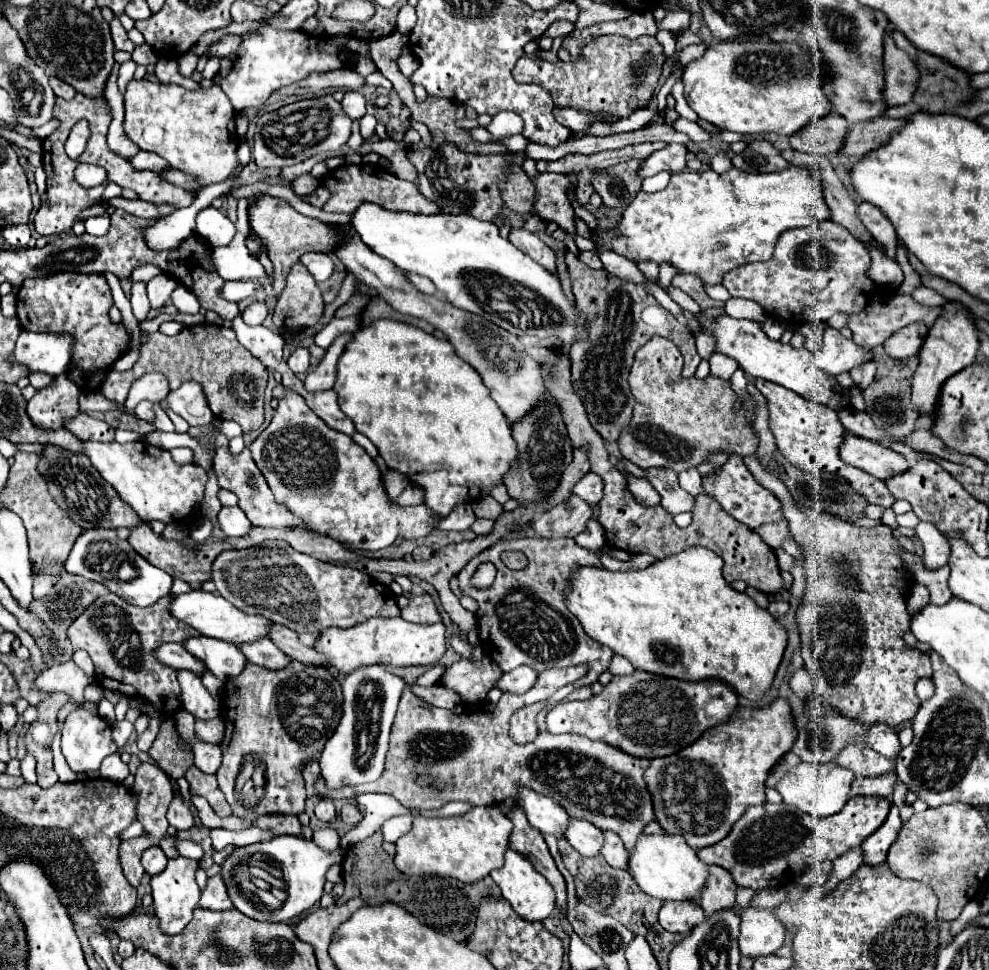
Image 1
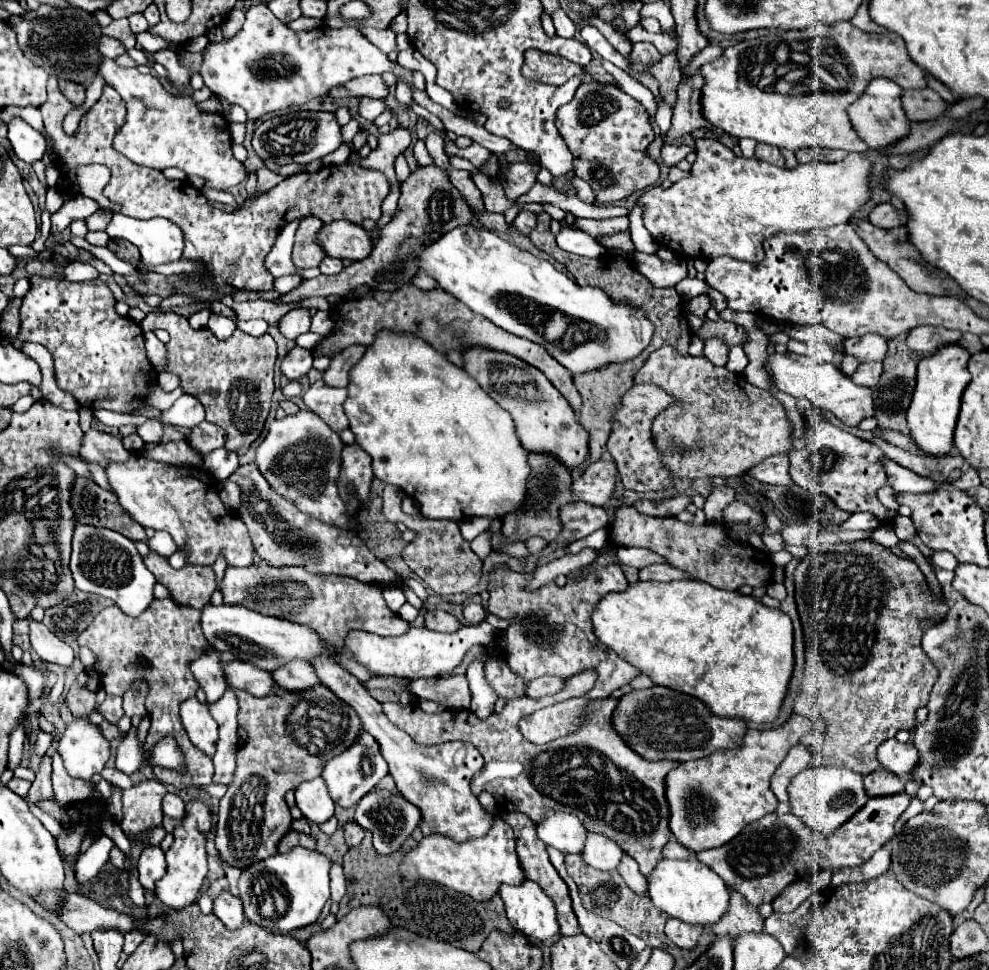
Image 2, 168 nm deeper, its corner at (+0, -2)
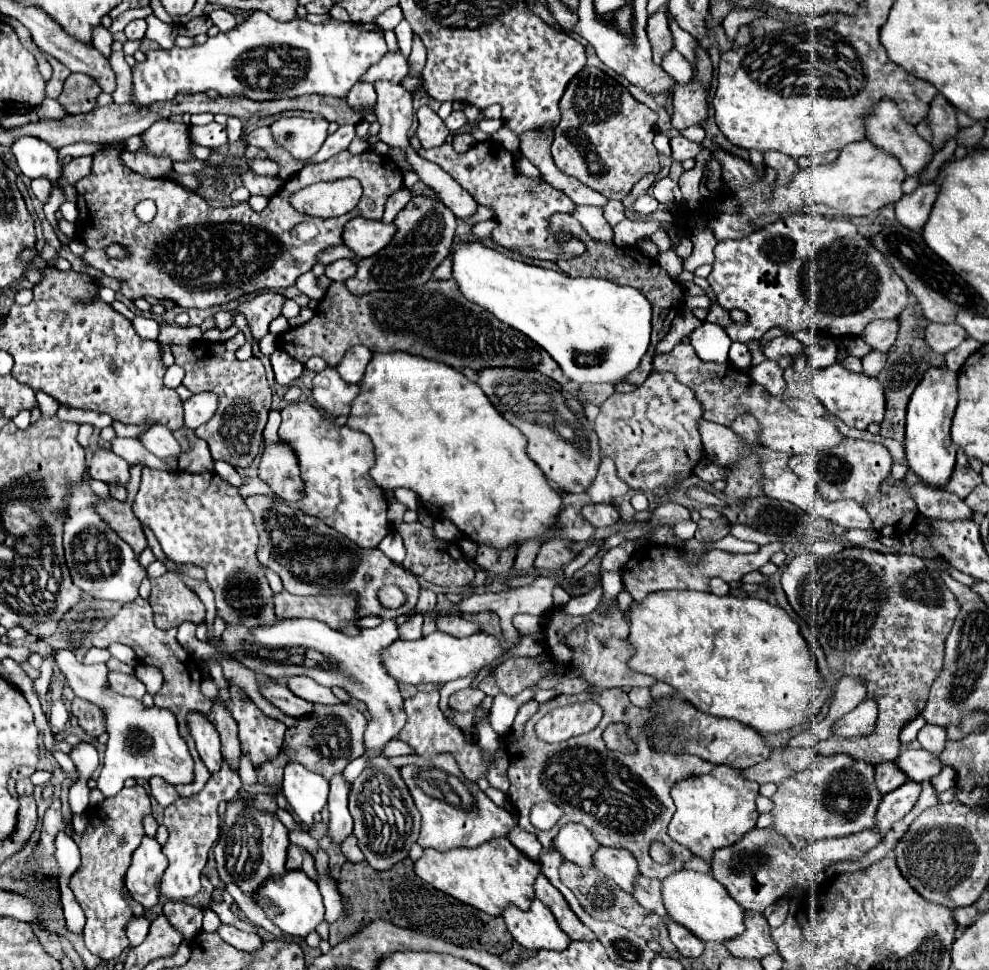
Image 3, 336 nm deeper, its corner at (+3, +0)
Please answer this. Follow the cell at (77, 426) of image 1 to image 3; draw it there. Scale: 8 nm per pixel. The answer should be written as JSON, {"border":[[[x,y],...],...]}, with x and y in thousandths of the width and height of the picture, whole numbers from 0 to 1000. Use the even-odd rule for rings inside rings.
{"border":[[[106,461],[96,463],[88,486],[94,494],[102,494],[106,498],[126,500],[130,496],[130,477]]]}

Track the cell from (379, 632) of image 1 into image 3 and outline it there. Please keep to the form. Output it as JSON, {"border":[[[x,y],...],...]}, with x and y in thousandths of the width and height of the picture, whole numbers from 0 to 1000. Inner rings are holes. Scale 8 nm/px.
{"border":[[[438,651],[422,661],[407,661],[401,659],[395,663],[395,667],[389,667],[387,671],[387,686],[391,694],[405,704],[452,704],[464,698],[474,696],[476,692],[484,692],[488,686],[501,681],[509,673],[507,663],[501,655],[482,652],[480,655],[462,659],[446,651]]]}

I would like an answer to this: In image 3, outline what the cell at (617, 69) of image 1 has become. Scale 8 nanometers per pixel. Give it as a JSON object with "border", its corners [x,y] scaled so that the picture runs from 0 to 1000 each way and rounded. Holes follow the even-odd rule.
{"border":[[[668,7],[662,15],[654,22],[654,38],[660,48],[660,65],[668,65],[670,57],[680,48],[676,24],[674,24],[674,7]]]}

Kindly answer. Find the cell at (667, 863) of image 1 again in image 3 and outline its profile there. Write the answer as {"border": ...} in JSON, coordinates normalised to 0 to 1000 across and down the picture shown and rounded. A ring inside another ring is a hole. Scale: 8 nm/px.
{"border":[[[691,896],[678,900],[668,908],[668,923],[676,945],[695,956],[701,964],[711,970],[735,970],[747,962],[751,962],[751,937],[745,929],[735,921],[735,916],[723,908],[719,900],[705,900],[699,896]]]}

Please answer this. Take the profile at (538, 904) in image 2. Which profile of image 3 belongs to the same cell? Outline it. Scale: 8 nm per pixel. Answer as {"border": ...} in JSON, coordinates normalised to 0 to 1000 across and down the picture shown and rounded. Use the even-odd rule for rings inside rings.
{"border":[[[539,927],[533,939],[525,939],[523,935],[511,935],[509,947],[513,952],[515,962],[523,972],[531,978],[571,978],[575,974],[575,966],[565,958],[561,945],[557,943],[555,935]]]}

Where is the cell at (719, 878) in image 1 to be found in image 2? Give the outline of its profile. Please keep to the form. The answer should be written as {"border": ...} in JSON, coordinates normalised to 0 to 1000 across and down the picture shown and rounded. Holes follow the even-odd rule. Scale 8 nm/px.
{"border":[[[738,916],[738,937],[734,939],[734,945],[726,949],[726,954],[720,954],[720,962],[738,964],[744,968],[752,962],[770,962],[770,958],[772,945],[766,941],[766,935],[758,933],[748,921],[742,921]]]}

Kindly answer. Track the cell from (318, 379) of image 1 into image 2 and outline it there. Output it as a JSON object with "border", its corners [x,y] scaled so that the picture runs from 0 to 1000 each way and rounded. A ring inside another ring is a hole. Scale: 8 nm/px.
{"border":[[[354,356],[346,364],[338,366],[334,372],[332,382],[328,382],[328,393],[334,399],[352,399],[354,395],[354,380],[362,374],[366,364],[370,362],[368,356]]]}

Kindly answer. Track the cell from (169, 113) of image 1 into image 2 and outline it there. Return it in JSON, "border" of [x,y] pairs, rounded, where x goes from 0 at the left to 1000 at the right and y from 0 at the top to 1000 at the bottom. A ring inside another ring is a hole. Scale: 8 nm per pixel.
{"border":[[[103,59],[99,77],[127,104],[127,127],[115,143],[115,154],[119,158],[138,170],[162,176],[168,172],[180,172],[190,180],[202,180],[208,185],[206,195],[216,193],[231,197],[251,182],[249,172],[239,166],[233,156],[235,143],[224,119],[200,114],[194,100],[172,98],[160,79],[144,77],[140,71],[125,71],[109,59]]]}

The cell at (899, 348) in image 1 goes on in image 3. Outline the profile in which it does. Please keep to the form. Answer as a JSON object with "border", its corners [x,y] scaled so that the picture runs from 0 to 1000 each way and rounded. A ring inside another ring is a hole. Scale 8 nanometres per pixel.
{"border":[[[939,333],[935,339],[937,356],[951,366],[966,360],[976,347],[978,347],[978,341],[968,333]]]}

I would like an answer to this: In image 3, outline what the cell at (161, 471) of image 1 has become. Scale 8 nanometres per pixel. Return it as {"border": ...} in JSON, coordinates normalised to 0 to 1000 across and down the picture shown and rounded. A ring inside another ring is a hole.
{"border":[[[147,481],[143,492],[143,502],[139,508],[139,516],[134,519],[137,533],[149,541],[159,558],[163,560],[163,566],[167,568],[169,576],[177,580],[195,580],[207,587],[209,601],[217,609],[217,622],[221,634],[228,638],[228,642],[248,642],[250,646],[260,644],[272,644],[280,636],[276,632],[274,622],[274,605],[266,593],[260,589],[260,545],[256,541],[256,531],[250,525],[246,512],[240,508],[240,502],[225,496],[219,488],[171,488],[161,484]]]}

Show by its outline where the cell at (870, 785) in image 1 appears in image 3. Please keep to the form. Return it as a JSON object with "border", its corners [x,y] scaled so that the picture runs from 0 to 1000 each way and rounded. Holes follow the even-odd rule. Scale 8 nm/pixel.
{"border":[[[891,787],[891,789],[885,789],[885,809],[887,809],[887,815],[891,820],[911,811],[913,807],[917,805],[915,797],[905,789],[905,787]]]}

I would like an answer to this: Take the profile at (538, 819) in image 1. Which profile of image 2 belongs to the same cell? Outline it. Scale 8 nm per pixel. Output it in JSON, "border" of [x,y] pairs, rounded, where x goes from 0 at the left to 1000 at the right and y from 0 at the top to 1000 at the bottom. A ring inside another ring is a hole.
{"border":[[[560,836],[552,838],[552,844],[544,848],[542,857],[552,871],[568,879],[584,879],[584,881],[590,877],[590,869],[595,861],[595,857],[590,855],[584,842],[576,838],[560,838]]]}

